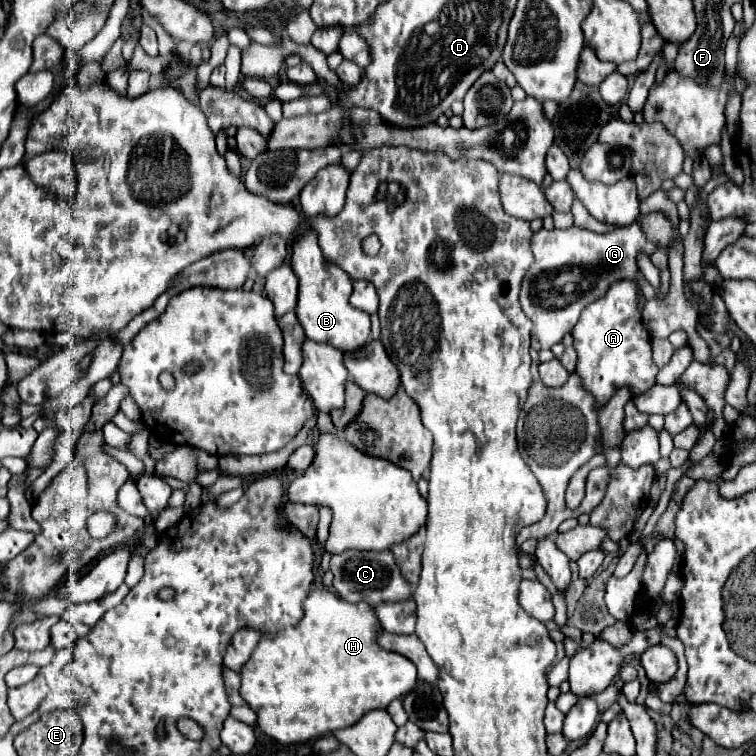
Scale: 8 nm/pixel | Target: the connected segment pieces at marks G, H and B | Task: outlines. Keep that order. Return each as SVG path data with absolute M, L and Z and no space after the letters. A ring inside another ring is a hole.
M641 220L633 222L627 228L615 228L605 234L595 234L583 228L567 228L567 230L539 230L533 234L531 240L533 250L533 264L527 270L523 284L521 284L521 308L527 318L533 322L531 330L531 348L533 350L547 350L553 344L561 342L563 334L571 332L577 324L583 308L601 296L619 280L637 282L639 266L637 256L643 252L651 256L657 248L653 240L649 240L641 230ZM553 270L561 270L567 278L547 278Z
M315 588L309 598L305 600L305 616L301 618L301 622L295 628L289 628L285 632L279 632L275 636L261 636L257 648L253 650L249 662L241 668L241 696L245 698L245 702L257 712L257 724L259 728L283 742L283 744L297 744L297 742L307 742L307 740L315 740L319 736L325 736L327 732L335 732L339 728L345 726L353 726L357 720L361 720L361 716L365 716L365 712L377 710L377 708L387 708L395 698L403 698L407 692L411 692L417 684L417 668L413 668L413 664L409 664L409 660L405 660L405 656L399 656L395 652L387 652L377 644L377 628L381 628L375 610L369 604L349 604L345 600L341 600L337 594L333 594L327 588Z
M311 228L295 238L291 246L291 268L299 278L299 300L295 312L307 338L313 342L327 342L347 352L361 348L369 340L369 314L349 304L351 278L349 274L341 272L337 264L329 264L329 260L325 260L317 244L317 232Z

